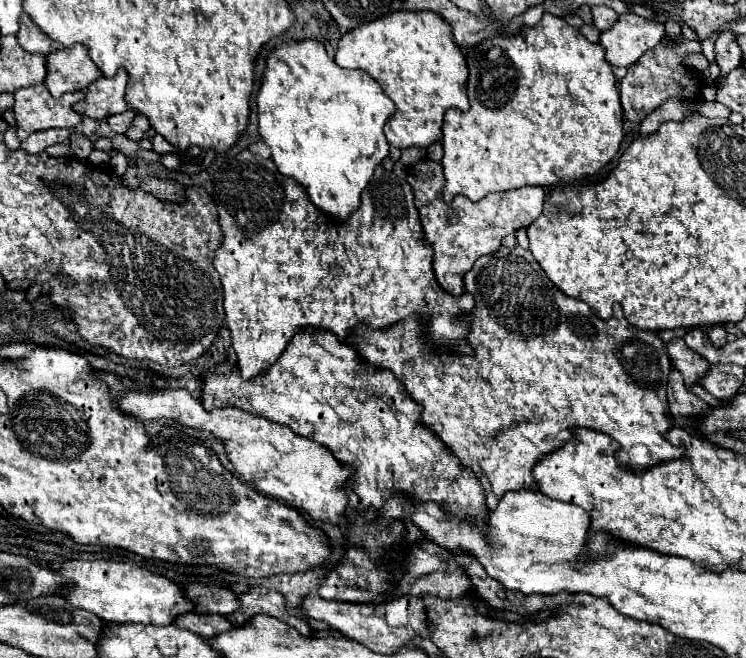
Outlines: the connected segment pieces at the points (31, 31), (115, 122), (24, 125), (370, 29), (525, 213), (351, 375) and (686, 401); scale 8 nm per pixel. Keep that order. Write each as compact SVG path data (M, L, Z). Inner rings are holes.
M21 14L19 20L19 32L17 32L17 40L21 44L21 48L29 50L29 52L37 52L37 54L49 54L53 52L53 42L49 36L45 36L31 20L29 16Z
M127 110L123 114L115 114L115 116L107 118L107 122L109 122L109 126L111 126L113 132L121 132L123 134L131 126L133 118L135 118L135 112L133 110Z
M45 84L15 90L13 112L17 118L17 136L25 140L37 130L75 128L83 116L73 110L73 104L83 98L83 92L63 94L53 98Z
M399 10L385 18L373 20L369 24L361 24L359 28L353 28L351 32L345 32L339 40L339 48L335 52L335 62L341 68L361 68L371 78L375 78L383 92L393 100L395 112L385 122L385 136L391 146L397 148L409 148L409 146L429 146L437 140L441 140L441 122L443 114L449 108L461 108L469 110L467 102L467 64L461 48L453 40L453 32L449 24L437 14L437 12L409 12Z
M425 158L409 166L407 182L415 192L415 206L419 210L421 226L425 240L433 246L433 268L435 278L443 290L453 296L463 294L463 276L469 272L473 262L489 252L495 252L501 246L501 238L517 228L525 228L543 210L545 190L541 186L523 186L509 192L493 192L479 202L471 202L465 196L455 196L453 202L443 200L443 168L439 162Z
M309 326L297 332L281 358L251 380L241 376L237 362L229 362L225 358L205 372L201 404L207 410L225 406L239 408L285 424L293 432L327 446L341 464L355 468L355 476L349 486L361 498L359 510L381 508L393 492L405 492L417 500L441 502L447 512L463 514L475 524L485 524L487 506L477 476L457 460L457 456L447 448L445 442L441 442L437 434L433 434L433 430L421 422L421 404L415 404L415 400L405 392L405 386L393 376L391 370L365 362L351 344L341 344L341 340L329 330Z
M671 366L669 372L669 384L667 384L667 400L669 400L669 410L677 412L677 416L697 416L701 408L705 408L705 402L699 400L683 382L681 372Z

